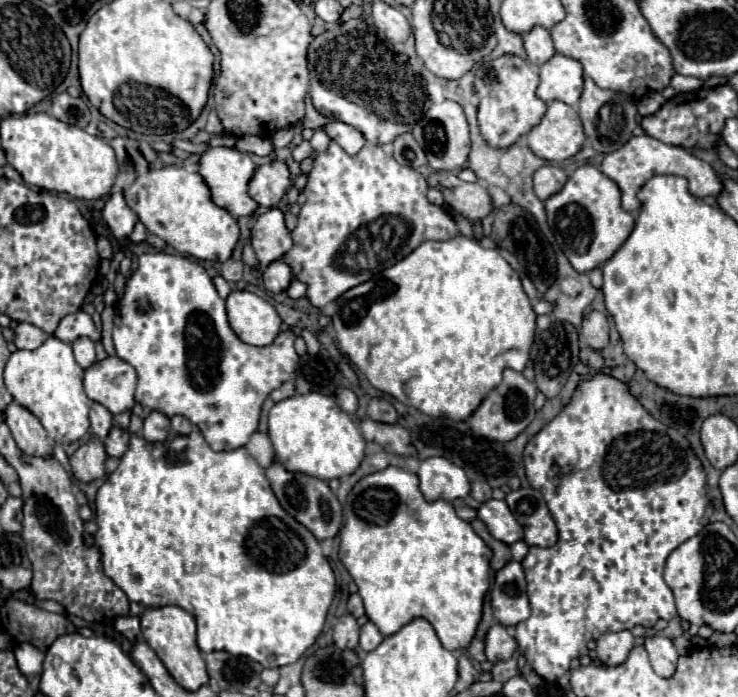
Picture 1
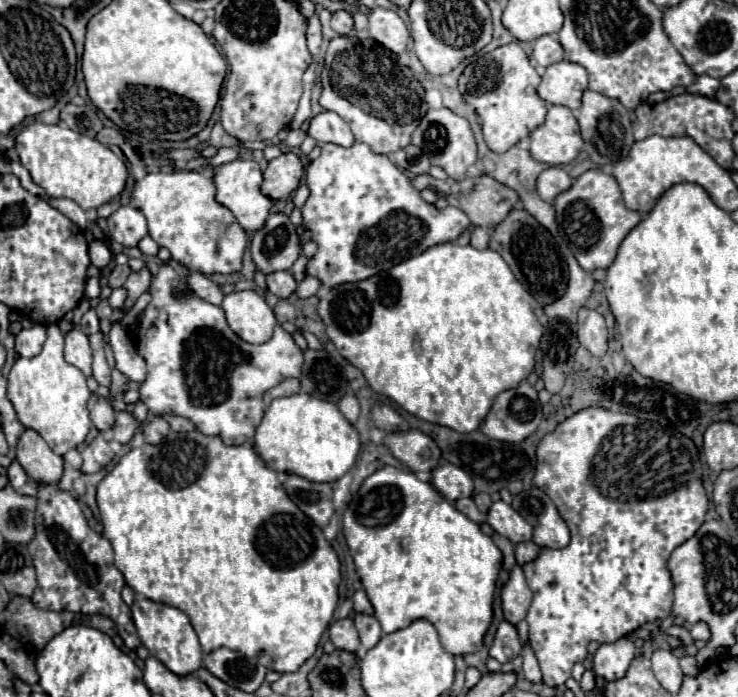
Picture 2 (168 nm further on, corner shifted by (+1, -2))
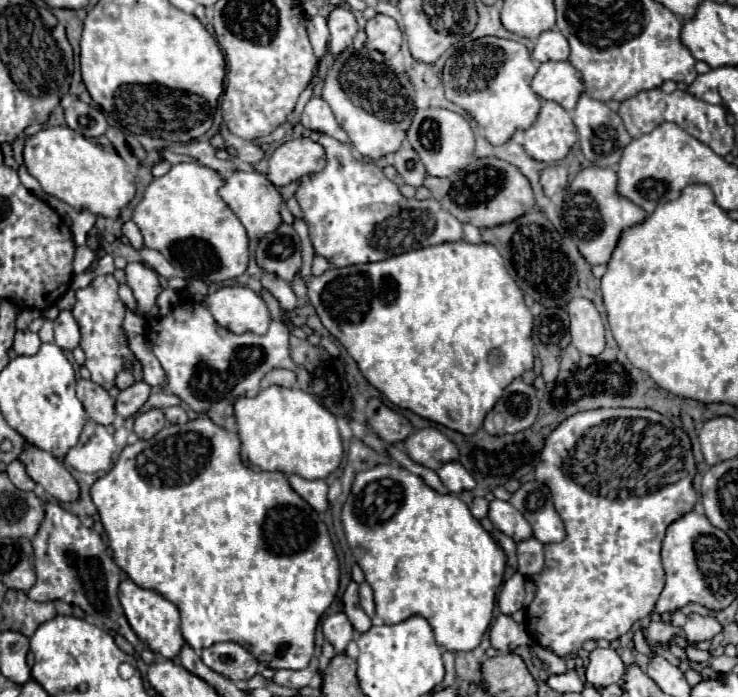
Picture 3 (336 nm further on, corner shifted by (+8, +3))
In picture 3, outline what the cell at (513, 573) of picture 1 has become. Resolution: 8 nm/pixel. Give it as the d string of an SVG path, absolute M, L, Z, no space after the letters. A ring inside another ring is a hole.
M516 572L510 580L504 582L500 598L498 598L498 608L502 614L514 614L516 610L524 608L524 576L520 572Z

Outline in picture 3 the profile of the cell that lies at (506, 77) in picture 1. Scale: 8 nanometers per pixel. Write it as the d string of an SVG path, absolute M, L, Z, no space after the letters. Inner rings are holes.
M484 36L466 42L446 60L442 84L446 98L476 120L490 144L504 144L516 132L530 128L540 112L542 100L530 88L536 70L536 62L522 42Z

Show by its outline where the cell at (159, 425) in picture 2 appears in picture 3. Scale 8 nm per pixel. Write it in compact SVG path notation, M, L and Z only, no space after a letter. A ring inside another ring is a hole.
M148 410L148 412L142 412L136 416L136 422L134 422L134 432L138 438L142 440L148 440L152 438L156 432L160 432L162 428L166 426L166 418L164 418L164 412L162 410Z

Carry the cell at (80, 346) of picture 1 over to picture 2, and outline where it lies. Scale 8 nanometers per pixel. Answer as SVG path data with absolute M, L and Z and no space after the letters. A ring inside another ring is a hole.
M73 329L65 335L65 359L75 365L85 377L91 377L91 345L89 337L83 331Z

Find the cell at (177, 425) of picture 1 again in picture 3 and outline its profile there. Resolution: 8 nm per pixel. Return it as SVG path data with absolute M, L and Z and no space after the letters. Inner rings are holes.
M180 406L166 408L164 414L166 414L166 420L168 420L170 424L186 424L186 422L188 422L188 414L186 414L186 410L180 408Z

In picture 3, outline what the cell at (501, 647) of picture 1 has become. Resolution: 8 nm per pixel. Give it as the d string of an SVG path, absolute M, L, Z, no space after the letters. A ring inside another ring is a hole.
M500 614L494 622L492 622L492 628L490 628L490 642L492 646L506 654L506 652L512 652L516 646L520 644L530 644L532 638L526 630L524 624L518 624L514 622L510 616L506 614Z

